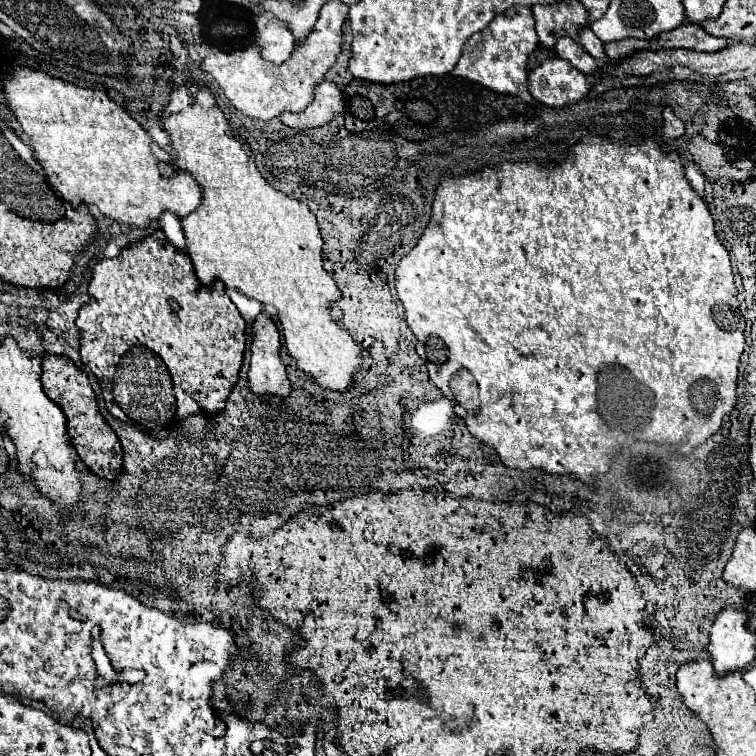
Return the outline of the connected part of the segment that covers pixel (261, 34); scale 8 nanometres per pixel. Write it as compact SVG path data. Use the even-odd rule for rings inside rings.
M269 19L267 27L263 31L257 31L255 43L263 47L265 59L269 59L273 63L283 63L289 59L289 55L293 51L295 37L287 23L283 23L281 19Z

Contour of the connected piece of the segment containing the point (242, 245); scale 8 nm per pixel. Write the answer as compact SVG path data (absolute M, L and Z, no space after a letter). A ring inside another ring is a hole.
M197 83L175 87L169 95L169 103L163 107L161 123L175 151L175 159L171 163L159 163L159 171L165 177L171 177L179 169L187 171L201 187L201 205L187 217L179 219L185 233L187 253L199 281L211 285L215 279L221 279L225 287L237 287L245 295L259 299L263 305L275 305L281 321L281 335L299 369L303 369L323 387L333 391L349 389L353 375L361 365L361 345L357 345L327 311L331 303L341 297L341 291L337 289L333 277L323 269L323 239L311 209L305 203L299 203L297 199L273 189L263 179L249 143L245 137L233 135L233 129L229 127L223 111L217 107L209 87L201 87Z

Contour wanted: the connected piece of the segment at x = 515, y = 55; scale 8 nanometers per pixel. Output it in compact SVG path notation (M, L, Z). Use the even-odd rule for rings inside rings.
M515 5L497 15L483 31L471 35L463 47L463 55L455 65L453 75L475 81L505 95L519 95L527 91L527 57L539 45L535 21L529 7Z

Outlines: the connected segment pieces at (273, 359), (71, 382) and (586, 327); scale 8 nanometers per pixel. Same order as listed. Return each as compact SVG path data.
M259 313L255 323L253 323L253 331L251 331L251 365L249 365L249 387L251 391L259 393L259 395L281 395L285 397L291 389L289 389L289 379L285 375L285 365L281 361L279 349L281 349L281 335L279 329L275 325L275 321L267 315L267 313Z
M51 353L43 355L41 369L43 369L43 373L41 373L43 389L45 389L47 397L53 399L61 407L61 411L67 419L67 433L71 437L71 445L77 449L81 461L87 467L91 467L93 473L97 473L99 477L115 479L121 473L121 461L123 461L121 443L119 443L115 431L107 425L107 421L99 413L97 399L89 385L87 373L83 373L79 367L75 367L75 363L67 355L51 355Z
M591 135L591 139L575 143L563 161L505 161L493 167L481 167L475 173L441 177L431 205L431 221L417 245L395 269L395 289L405 307L407 325L417 337L417 353L429 369L429 379L443 395L453 399L449 379L461 367L467 367L477 379L481 391L479 411L469 413L461 405L455 405L455 415L465 419L471 435L495 447L507 467L519 467L523 471L539 467L559 475L571 473L591 483L593 475L607 471L611 453L623 443L649 439L667 443L681 455L687 455L721 427L723 417L737 403L737 367L745 347L745 319L739 311L729 251L715 233L707 201L687 181L681 157L675 151L665 153L655 135L627 141Z

